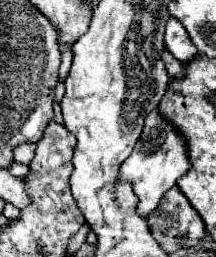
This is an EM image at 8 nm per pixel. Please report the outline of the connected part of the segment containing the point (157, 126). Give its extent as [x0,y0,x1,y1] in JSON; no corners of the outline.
[119,109,191,217]

